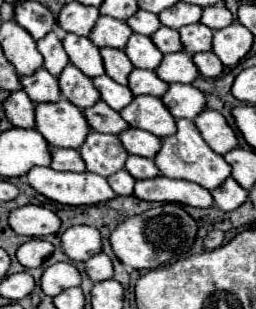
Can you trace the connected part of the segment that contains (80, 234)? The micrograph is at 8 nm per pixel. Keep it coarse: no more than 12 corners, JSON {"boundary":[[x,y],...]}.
{"boundary":[[75,225],[61,235],[71,261],[87,261],[101,251],[93,227]]}

